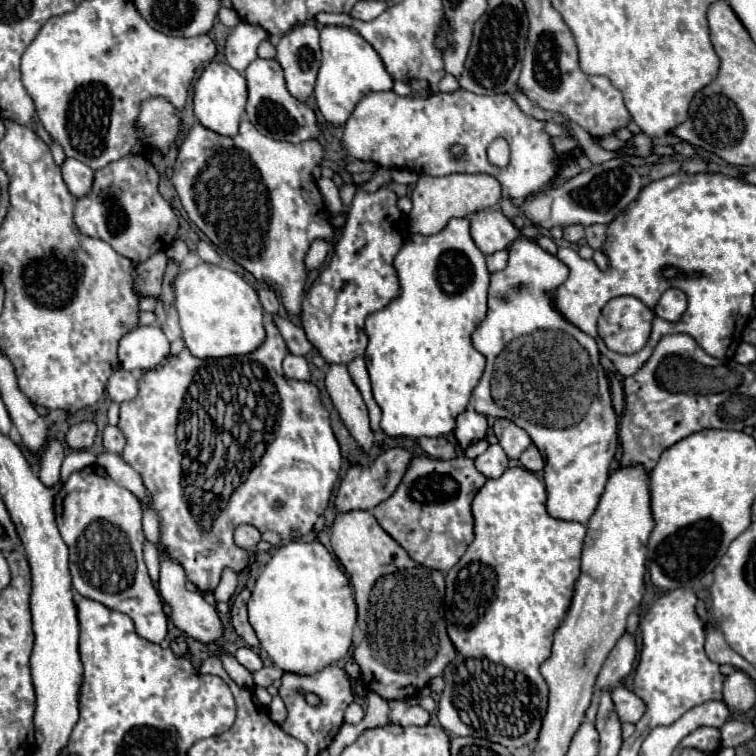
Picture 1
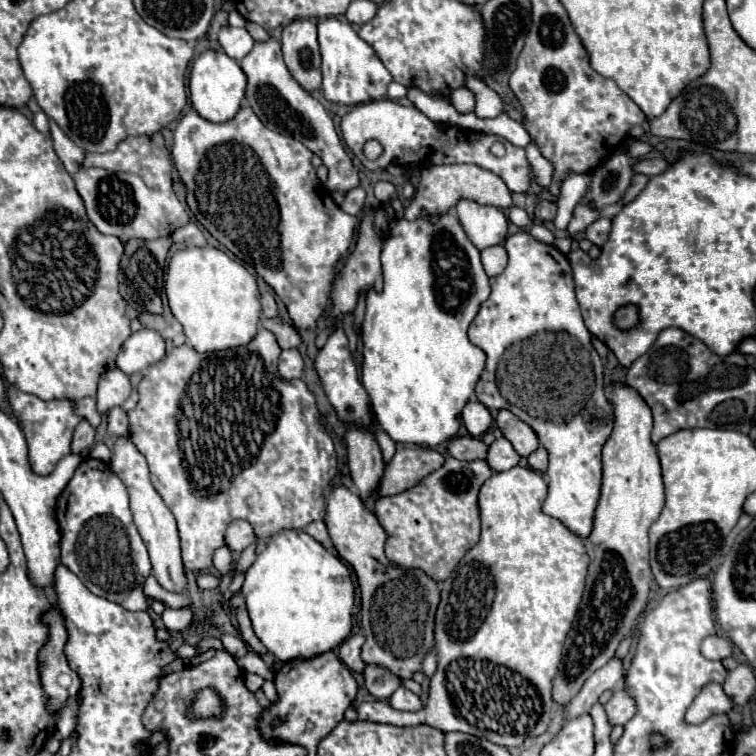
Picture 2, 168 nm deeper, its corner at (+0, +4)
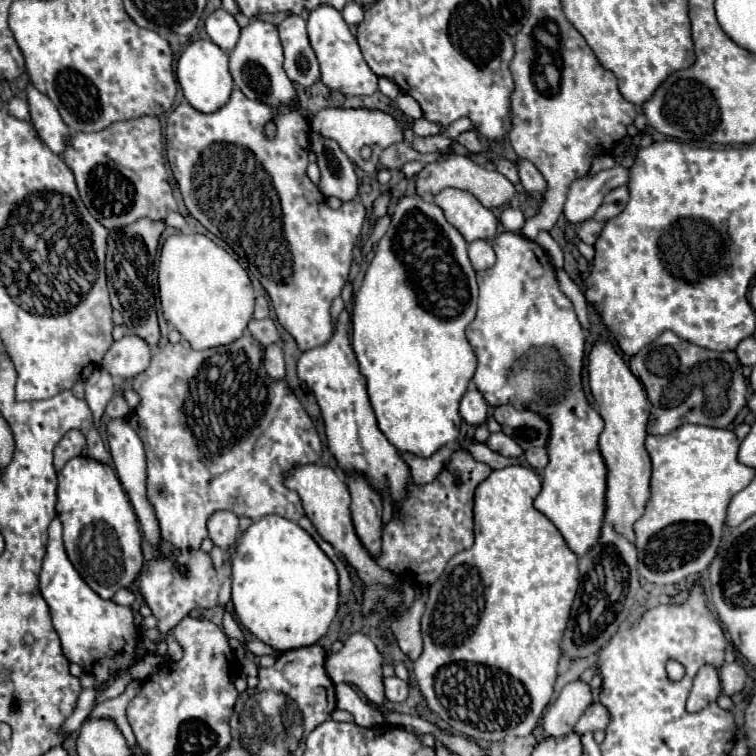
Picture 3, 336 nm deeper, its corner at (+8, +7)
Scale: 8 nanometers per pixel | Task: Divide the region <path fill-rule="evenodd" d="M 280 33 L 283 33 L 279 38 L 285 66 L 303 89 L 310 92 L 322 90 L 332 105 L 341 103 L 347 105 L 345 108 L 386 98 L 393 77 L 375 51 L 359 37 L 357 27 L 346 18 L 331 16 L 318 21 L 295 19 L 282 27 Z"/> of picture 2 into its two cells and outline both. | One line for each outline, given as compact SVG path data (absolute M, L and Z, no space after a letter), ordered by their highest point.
M331 16L317 21L318 43L322 55L322 90L324 97L332 105L347 105L345 108L357 104L386 98L388 86L393 82L393 77L381 63L375 51L357 32L357 27L352 26L344 17Z
M295 19L280 29L285 66L295 81L314 92L322 87L322 55L318 43L318 22Z

